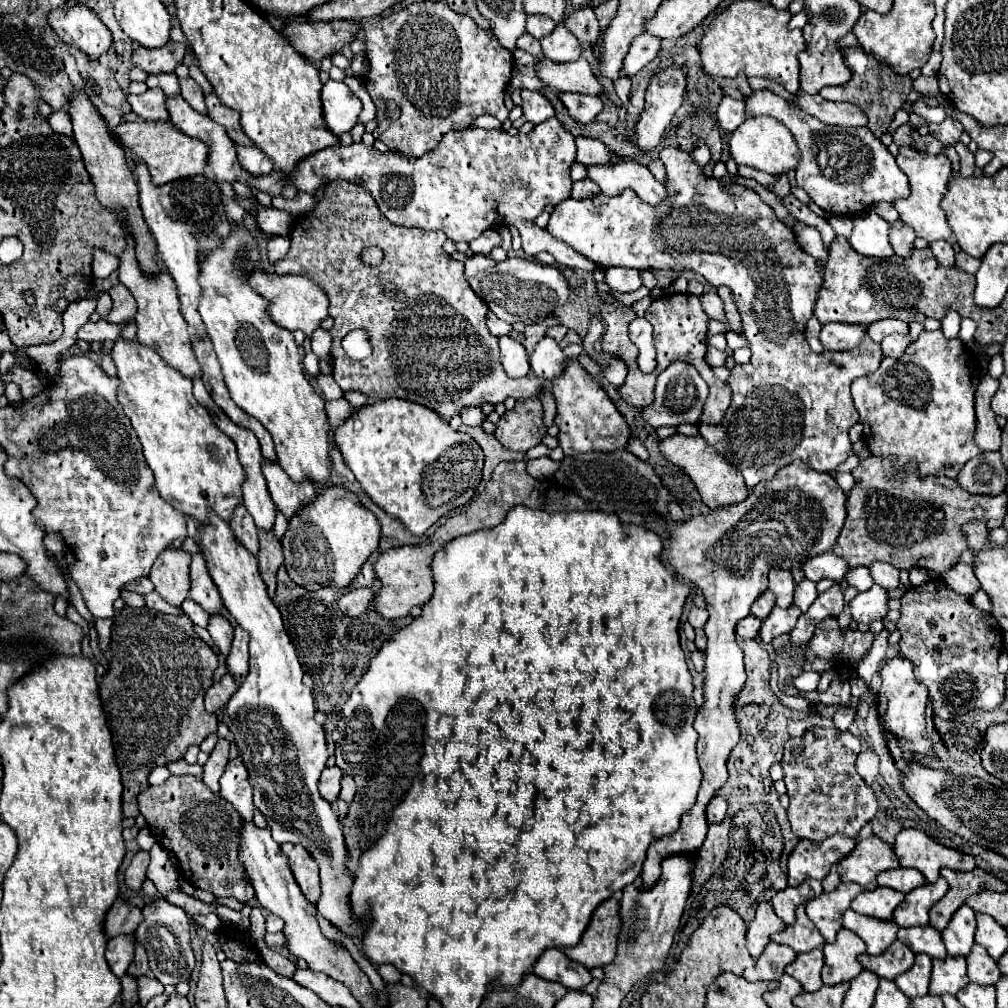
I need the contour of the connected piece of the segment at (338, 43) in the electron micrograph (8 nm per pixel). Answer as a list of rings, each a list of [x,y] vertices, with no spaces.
[[[290,21],[284,25],[282,35],[292,43],[300,55],[310,61],[332,57],[358,33],[358,23],[352,21],[326,21],[326,23],[298,23]]]

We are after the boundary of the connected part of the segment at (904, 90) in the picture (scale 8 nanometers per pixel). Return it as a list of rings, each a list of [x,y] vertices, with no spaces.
[[[846,47],[844,49],[844,61],[846,67],[852,71],[852,83],[844,83],[840,86],[825,87],[820,95],[828,101],[848,101],[858,105],[868,115],[868,129],[880,137],[888,131],[894,113],[902,109],[906,103],[910,91],[912,91],[912,77],[910,75],[898,75],[888,65],[876,61],[872,55],[864,53],[862,47]]]

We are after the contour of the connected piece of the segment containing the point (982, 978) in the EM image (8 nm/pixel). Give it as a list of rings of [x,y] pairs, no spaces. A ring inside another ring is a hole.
[[[978,943],[972,947],[966,961],[968,961],[968,977],[970,977],[972,983],[994,985],[996,979],[1002,977],[1000,969],[998,969],[998,963]]]

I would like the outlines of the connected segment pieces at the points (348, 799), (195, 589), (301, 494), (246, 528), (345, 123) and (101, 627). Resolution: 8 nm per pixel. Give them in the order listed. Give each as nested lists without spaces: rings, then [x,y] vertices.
[[[344,775],[342,777],[342,791],[340,791],[340,797],[338,797],[338,803],[336,803],[340,819],[344,819],[344,815],[348,813],[348,807],[352,803],[354,795],[356,795],[356,783],[354,783],[354,779],[350,775]]]
[[[194,555],[192,557],[192,565],[190,565],[190,599],[194,603],[198,603],[206,613],[210,615],[220,615],[222,613],[222,599],[218,593],[218,587],[214,585],[214,581],[208,575],[206,563],[202,555]]]
[[[262,461],[262,471],[268,481],[268,491],[272,495],[274,505],[290,519],[300,507],[308,505],[314,495],[316,487],[310,479],[304,479],[300,483],[288,479],[288,473],[280,467],[278,461]]]
[[[240,503],[240,507],[236,507],[232,519],[230,519],[230,527],[236,535],[236,539],[256,555],[258,551],[258,535],[256,535],[256,525],[252,523],[252,515],[248,515],[244,503]]]
[[[326,81],[322,89],[322,107],[328,129],[334,135],[350,131],[362,113],[360,99],[350,91],[344,81]]]
[[[97,619],[96,631],[100,635],[100,651],[106,653],[108,651],[108,643],[110,643],[112,628],[112,619]]]

